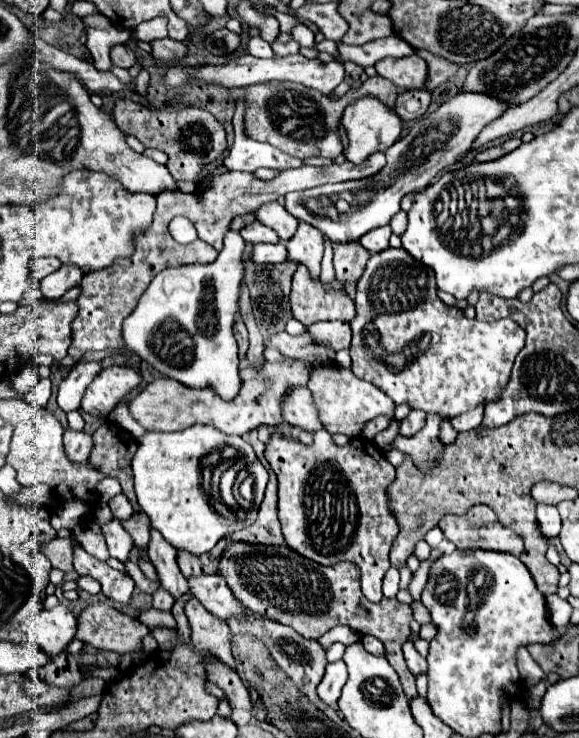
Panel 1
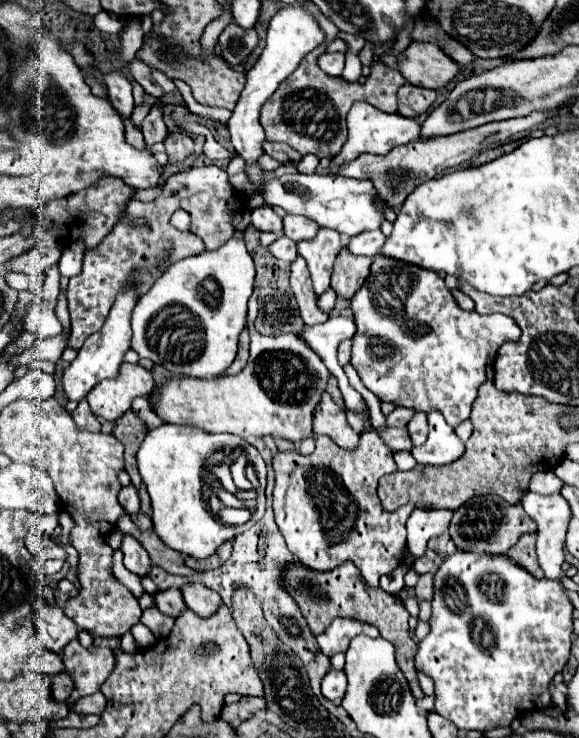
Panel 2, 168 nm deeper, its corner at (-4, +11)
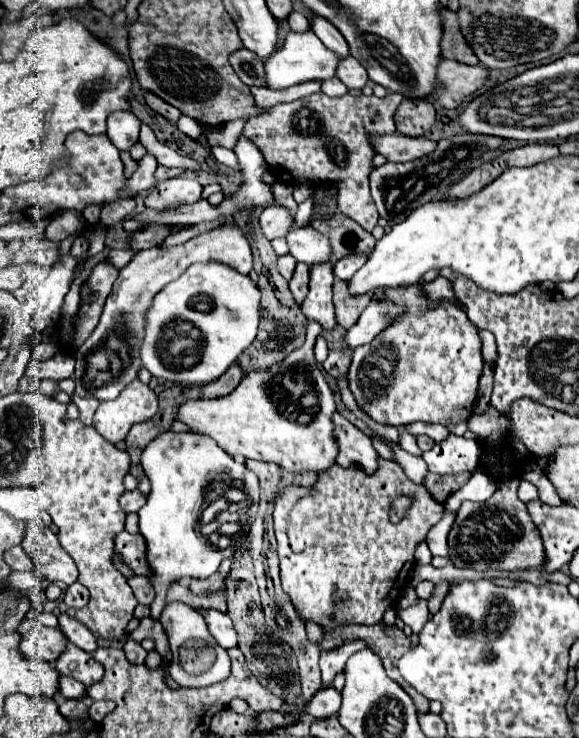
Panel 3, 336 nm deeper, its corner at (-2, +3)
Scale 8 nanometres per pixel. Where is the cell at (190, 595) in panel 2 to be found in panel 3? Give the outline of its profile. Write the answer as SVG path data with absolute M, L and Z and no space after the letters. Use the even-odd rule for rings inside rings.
M202 610L202 616L208 624L208 630L210 634L216 638L216 642L230 650L234 646L238 646L238 640L236 640L236 630L232 626L232 620L228 614L222 614L222 612L216 612L216 610Z

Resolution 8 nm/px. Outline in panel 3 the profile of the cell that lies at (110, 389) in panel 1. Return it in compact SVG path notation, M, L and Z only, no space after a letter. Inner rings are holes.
M140 380L128 384L116 400L102 402L94 414L94 428L110 444L124 442L134 424L154 418L158 396Z

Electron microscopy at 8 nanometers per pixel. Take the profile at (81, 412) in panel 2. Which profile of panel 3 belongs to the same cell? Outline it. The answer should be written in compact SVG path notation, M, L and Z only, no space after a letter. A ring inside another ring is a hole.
M74 394L72 396L72 402L78 406L78 410L80 410L80 420L84 422L84 424L92 424L92 416L94 416L94 412L96 412L96 408L98 408L98 400L96 398L80 398L78 394Z

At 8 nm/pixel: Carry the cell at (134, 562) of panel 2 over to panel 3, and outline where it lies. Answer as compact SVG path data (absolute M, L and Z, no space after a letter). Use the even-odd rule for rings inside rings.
M134 576L134 578L128 580L128 584L134 590L134 596L136 596L138 604L144 604L144 606L152 604L156 592L154 592L154 588L150 584L150 578L146 578L146 576Z

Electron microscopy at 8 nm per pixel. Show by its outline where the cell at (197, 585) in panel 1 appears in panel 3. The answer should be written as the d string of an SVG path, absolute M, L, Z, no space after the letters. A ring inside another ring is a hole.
M122 530L114 536L114 558L120 558L134 574L152 576L152 570L146 564L146 544L140 534L130 534Z

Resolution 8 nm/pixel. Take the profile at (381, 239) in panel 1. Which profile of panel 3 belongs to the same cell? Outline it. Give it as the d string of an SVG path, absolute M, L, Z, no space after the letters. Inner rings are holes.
M350 254L350 256L346 256L334 264L334 276L338 280L350 280L354 276L354 272L364 266L364 262L366 262L366 256Z

